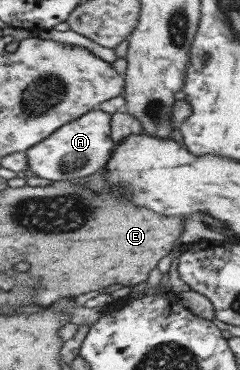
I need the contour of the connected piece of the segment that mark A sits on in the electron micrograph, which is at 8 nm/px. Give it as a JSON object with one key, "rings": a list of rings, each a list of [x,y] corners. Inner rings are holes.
{"rings":[[[95,108],[60,126],[24,153],[27,159],[26,165],[35,176],[50,181],[72,181],[89,177],[101,170],[113,147],[114,142],[110,135],[110,115]]]}

